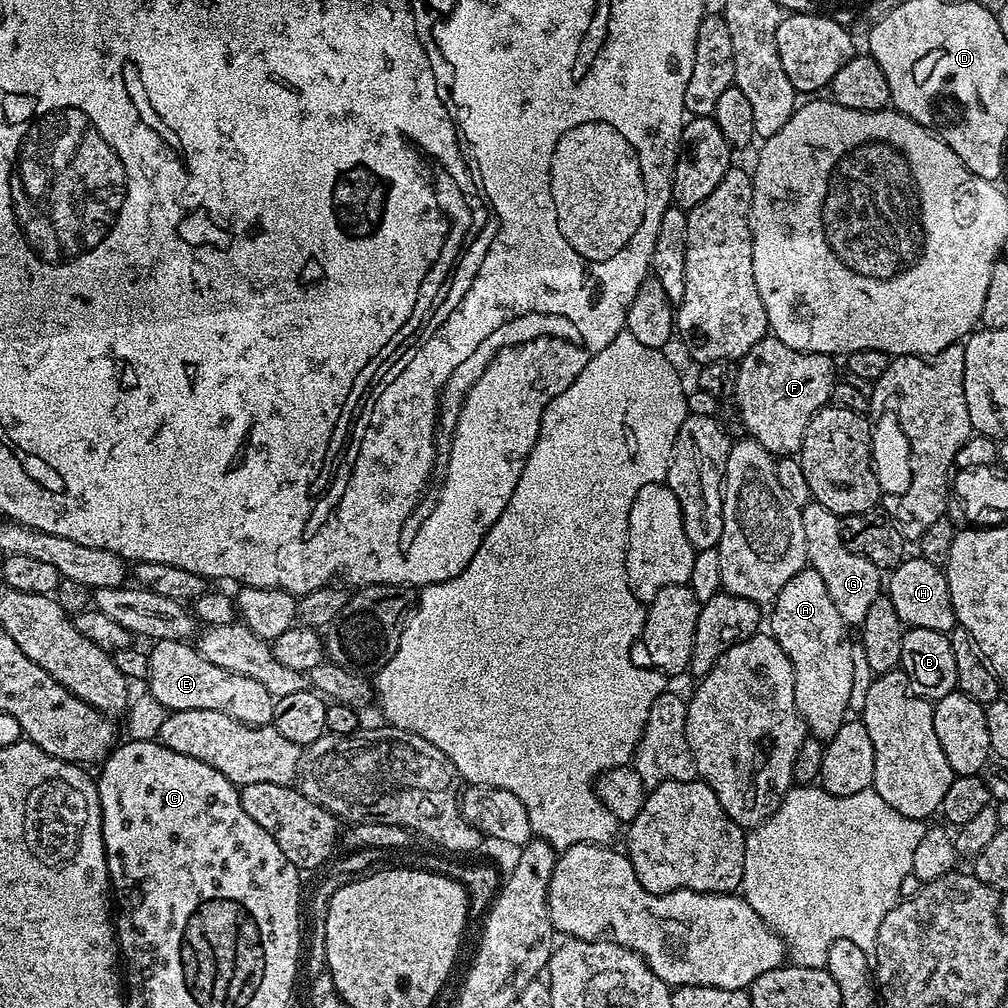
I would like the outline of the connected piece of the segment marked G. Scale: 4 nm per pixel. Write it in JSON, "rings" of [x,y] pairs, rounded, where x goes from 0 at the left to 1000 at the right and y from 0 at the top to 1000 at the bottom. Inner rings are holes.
{"rings":[[[803,498],[794,504],[796,514],[796,527],[800,529],[800,550],[802,560],[812,565],[815,577],[819,577],[819,586],[823,588],[824,595],[835,609],[838,619],[851,621],[859,613],[868,595],[875,590],[875,567],[855,550],[847,550],[835,538],[833,529],[834,513],[828,512],[819,502]]]}

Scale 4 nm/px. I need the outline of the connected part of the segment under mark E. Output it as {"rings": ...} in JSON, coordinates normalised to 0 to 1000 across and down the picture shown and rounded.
{"rings":[[[157,635],[150,643],[146,648],[146,684],[167,706],[216,704],[241,718],[257,720],[270,717],[272,692],[264,681],[252,677],[252,673],[244,673],[240,669],[220,665],[220,661],[212,661],[212,657],[204,657],[204,653],[200,653],[189,638],[182,635]]]}

